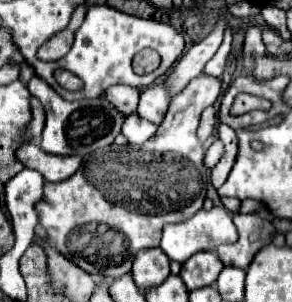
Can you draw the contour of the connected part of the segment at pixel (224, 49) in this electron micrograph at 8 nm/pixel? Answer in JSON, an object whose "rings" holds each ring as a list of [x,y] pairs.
{"rings":[[[227,27],[224,32],[224,38],[221,43],[221,47],[217,49],[217,53],[213,55],[213,59],[205,65],[205,73],[207,75],[213,75],[213,77],[221,77],[223,75],[223,69],[225,69],[225,61],[227,61],[227,55],[231,53],[232,40],[233,40],[234,28]]]}

